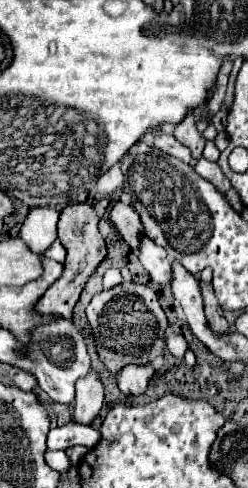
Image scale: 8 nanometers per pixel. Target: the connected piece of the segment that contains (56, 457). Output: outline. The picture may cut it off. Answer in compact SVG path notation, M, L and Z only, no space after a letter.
M46 452L46 462L56 470L56 472L68 472L72 468L72 462L66 452Z

